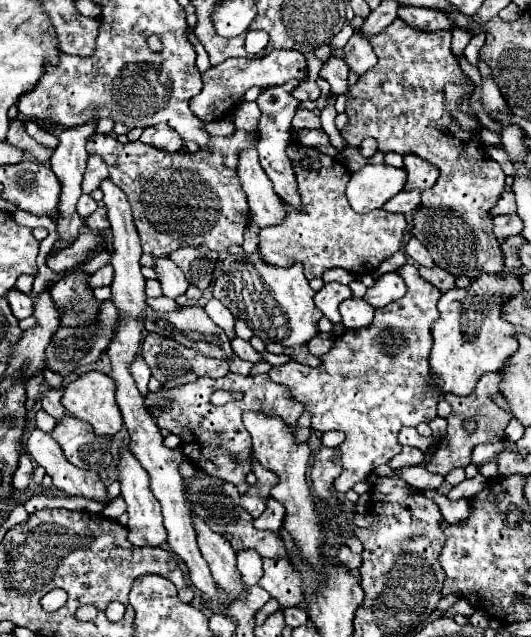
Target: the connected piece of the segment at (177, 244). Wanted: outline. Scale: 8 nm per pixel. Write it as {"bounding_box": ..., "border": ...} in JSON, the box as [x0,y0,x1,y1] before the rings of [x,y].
{"bounding_box":[88,131,250,267],"border":[[[236,131],[228,137],[212,137],[212,145],[206,149],[198,149],[196,153],[170,153],[162,151],[150,145],[142,143],[126,143],[122,145],[114,135],[102,135],[94,133],[88,139],[88,153],[96,153],[104,157],[110,169],[110,179],[124,189],[130,205],[132,205],[132,215],[134,215],[134,225],[138,229],[140,241],[142,241],[142,267],[154,267],[160,257],[168,257],[172,251],[186,247],[186,245],[206,245],[212,251],[228,251],[230,245],[242,245],[244,241],[244,229],[248,225],[248,203],[246,195],[242,195],[240,181],[236,177],[236,163],[238,163],[238,153],[248,147],[250,143],[248,133]]]}

